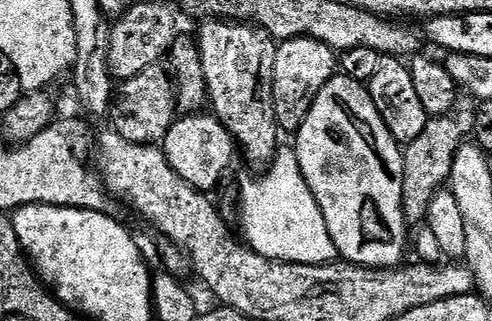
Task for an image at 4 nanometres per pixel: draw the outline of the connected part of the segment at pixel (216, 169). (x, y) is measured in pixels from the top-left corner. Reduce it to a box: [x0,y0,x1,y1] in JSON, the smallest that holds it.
[162,113,238,193]

